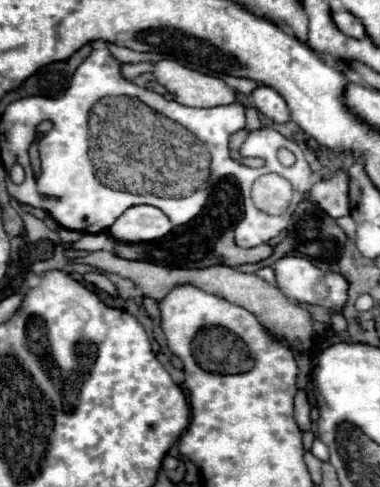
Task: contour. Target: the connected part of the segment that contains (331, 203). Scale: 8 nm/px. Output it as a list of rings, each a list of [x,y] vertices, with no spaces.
[[[341,170],[331,180],[325,180],[325,182],[319,180],[307,194],[307,200],[317,204],[331,218],[347,216],[349,214],[349,176]]]

